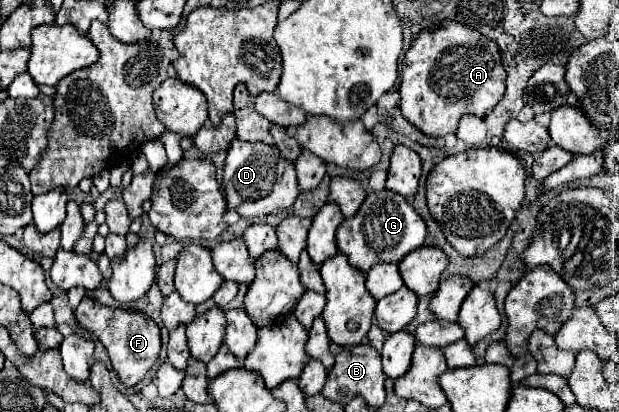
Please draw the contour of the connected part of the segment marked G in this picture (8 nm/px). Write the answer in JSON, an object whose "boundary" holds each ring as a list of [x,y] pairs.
{"boundary":[[[383,189],[369,193],[353,217],[343,219],[337,227],[337,247],[347,255],[353,267],[369,271],[377,263],[399,263],[403,255],[423,245],[427,225],[415,207],[399,193]]]}

